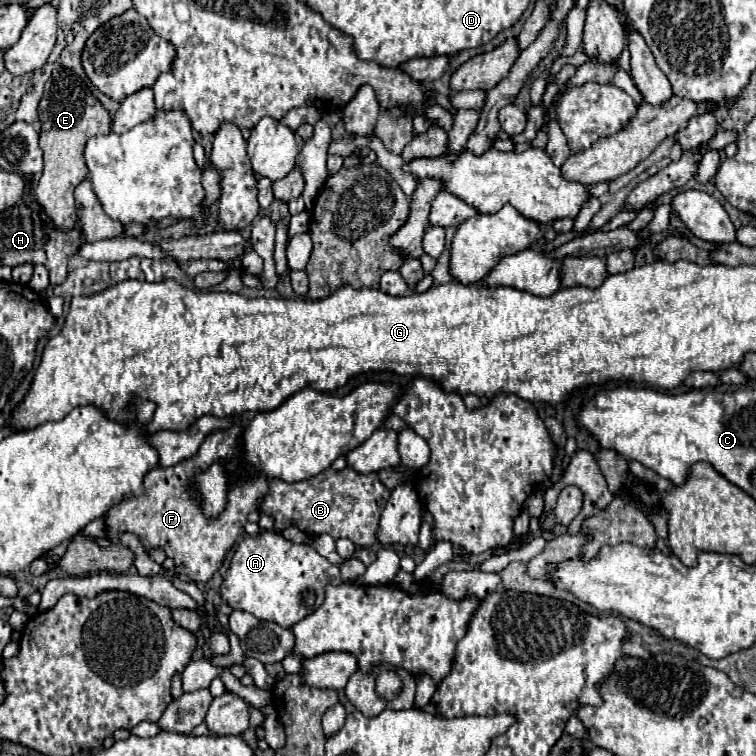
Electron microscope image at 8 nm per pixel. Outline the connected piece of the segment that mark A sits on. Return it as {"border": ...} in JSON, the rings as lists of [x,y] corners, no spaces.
{"border":[[[262,530],[238,544],[224,574],[220,596],[232,610],[250,612],[258,620],[290,628],[320,608],[328,584],[342,584],[338,566],[330,564],[310,544],[294,544],[274,530]]]}

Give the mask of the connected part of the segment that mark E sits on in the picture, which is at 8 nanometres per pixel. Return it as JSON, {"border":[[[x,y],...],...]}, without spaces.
{"border":[[[56,70],[46,82],[38,116],[42,122],[40,148],[44,152],[44,172],[34,190],[34,196],[58,228],[70,230],[76,224],[74,188],[88,176],[88,168],[82,156],[84,144],[96,134],[110,132],[110,112],[100,104],[100,100],[90,92],[76,72]]]}

